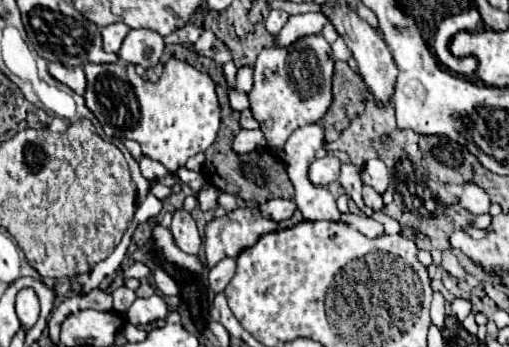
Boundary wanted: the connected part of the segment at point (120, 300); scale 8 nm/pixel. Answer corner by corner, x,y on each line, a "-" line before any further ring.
120,286
112,292
112,298
114,298
116,312
126,312
132,306
132,302
136,300
136,294
132,290
128,290
126,286

